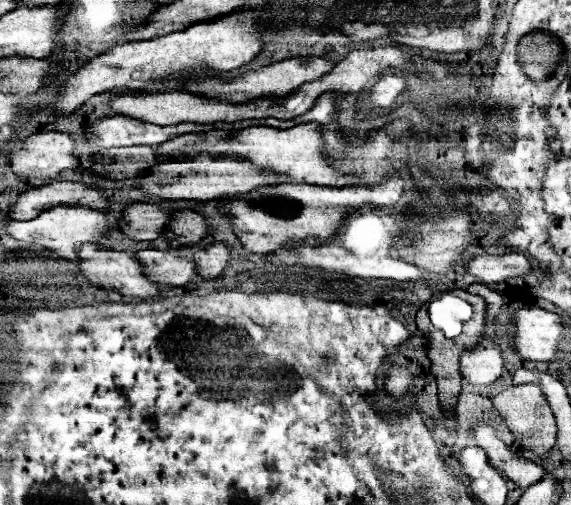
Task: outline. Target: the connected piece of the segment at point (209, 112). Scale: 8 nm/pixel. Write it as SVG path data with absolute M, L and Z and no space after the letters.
M158 92L158 94L126 94L118 96L112 102L114 112L132 116L136 120L144 120L150 124L158 126L172 126L172 124L182 124L182 122L194 122L194 124L216 124L216 122L238 122L246 118L266 118L266 116L276 116L276 102L270 100L268 108L264 108L262 100L252 100L246 104L230 104L218 98L208 98L200 94L190 94L190 92Z

